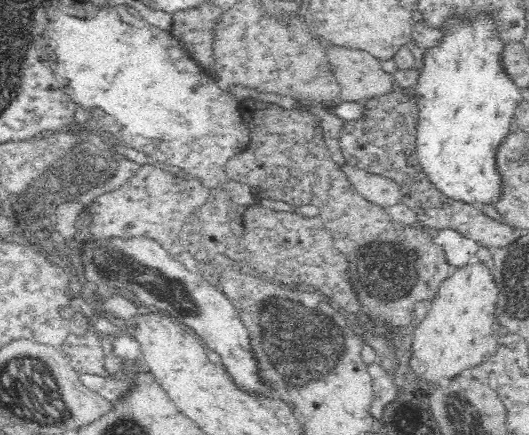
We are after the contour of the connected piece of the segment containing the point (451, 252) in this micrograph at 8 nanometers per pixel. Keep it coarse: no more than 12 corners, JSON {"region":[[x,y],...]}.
{"region":[[437,228],[434,239],[453,267],[474,257],[480,243],[451,229]]}

